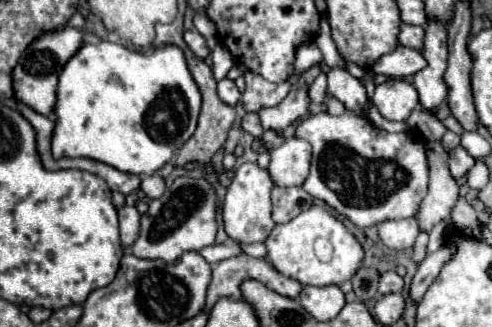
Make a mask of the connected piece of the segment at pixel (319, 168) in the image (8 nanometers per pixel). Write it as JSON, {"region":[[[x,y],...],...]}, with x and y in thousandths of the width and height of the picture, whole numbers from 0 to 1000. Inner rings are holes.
{"region":[[[667,343],[630,349],[604,382],[600,419],[620,425],[636,450],[632,523],[620,560],[612,566],[632,602],[661,615],[689,657],[705,664],[726,694],[766,688],[787,670],[807,664],[839,664],[852,639],[856,609],[868,590],[872,566],[872,505],[868,505],[868,450],[856,419],[843,425],[839,401],[823,407],[791,407],[766,394],[742,352],[697,346],[673,352]]]}

